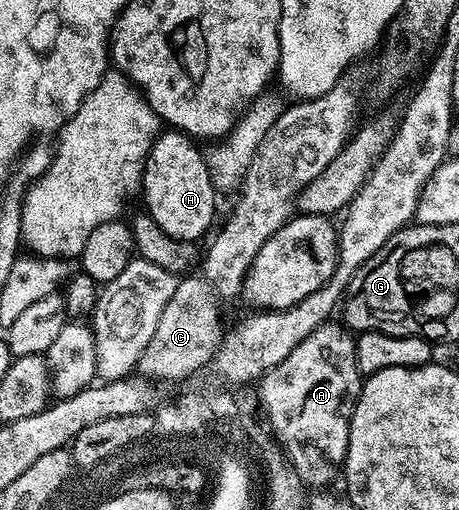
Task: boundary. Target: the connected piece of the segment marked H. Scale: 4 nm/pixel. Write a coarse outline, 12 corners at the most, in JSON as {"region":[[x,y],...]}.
{"region":[[163,130],[143,167],[146,215],[201,241],[217,189],[192,137]]}

